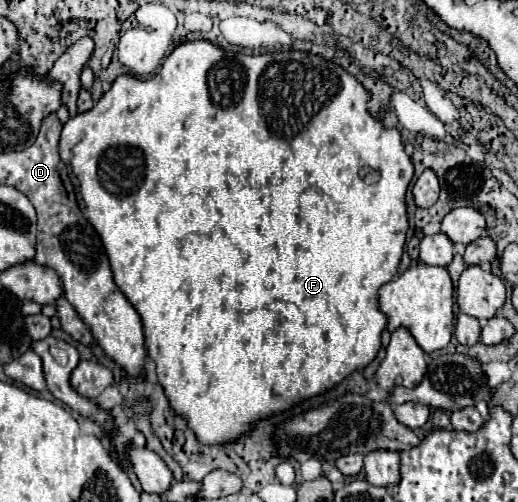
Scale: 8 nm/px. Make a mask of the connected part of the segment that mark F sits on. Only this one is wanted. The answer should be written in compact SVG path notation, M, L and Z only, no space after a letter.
M194 40L194 42L184 42L180 44L160 66L158 74L152 78L136 78L136 76L118 76L116 82L112 84L112 88L94 104L92 110L78 114L74 118L70 118L64 128L62 128L62 136L60 136L60 156L64 162L68 162L72 166L74 176L80 182L80 210L82 214L88 218L88 222L94 226L94 230L98 232L108 260L110 260L110 268L114 274L114 282L116 286L124 292L124 296L130 300L130 304L136 308L136 312L142 318L144 324L144 334L146 334L146 350L148 356L154 360L156 364L156 374L158 374L158 382L164 388L164 394L168 396L168 402L172 406L172 410L176 414L180 414L186 422L188 428L196 434L200 444L230 444L236 442L238 438L242 438L244 434L248 434L258 420L276 416L292 406L296 406L298 402L312 398L312 396L320 396L322 392L338 386L346 376L350 376L354 370L362 370L366 368L378 354L380 350L380 336L384 332L386 326L386 318L384 314L378 310L378 288L386 282L390 282L396 272L398 272L398 264L402 258L402 250L404 250L404 238L406 238L406 230L408 230L408 216L406 216L406 202L404 202L404 194L406 188L414 176L414 166L410 156L404 152L404 144L400 138L398 130L386 130L382 126L380 120L376 120L374 116L370 116L366 104L370 100L370 94L364 90L364 86L350 76L342 66L328 62L320 56L312 56L306 52L296 52L294 50L294 60L292 60L292 50L286 52L274 52L274 54L260 54L260 56L244 56L240 52L226 52L214 44L210 44L208 40Z

